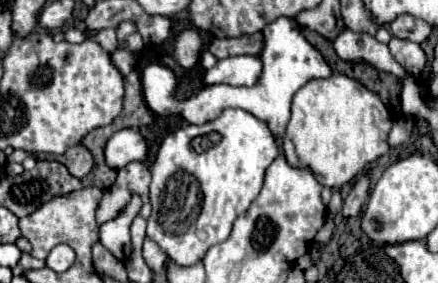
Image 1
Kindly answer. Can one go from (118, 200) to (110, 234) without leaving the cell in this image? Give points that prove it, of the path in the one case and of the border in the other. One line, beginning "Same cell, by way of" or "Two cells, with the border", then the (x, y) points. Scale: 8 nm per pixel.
Two cells, with the border (100, 226), (103, 223), (116, 219), (127, 208), (127, 205), (129, 205), (135, 195), (140, 195), (143, 199)

